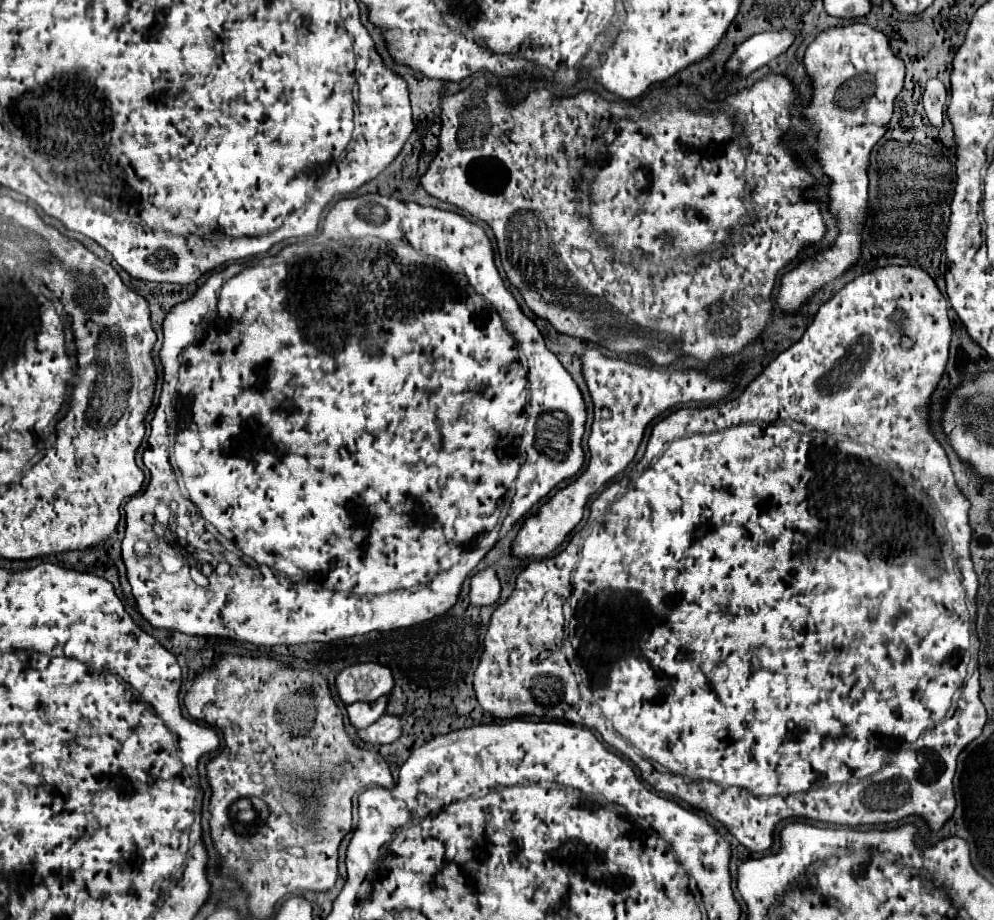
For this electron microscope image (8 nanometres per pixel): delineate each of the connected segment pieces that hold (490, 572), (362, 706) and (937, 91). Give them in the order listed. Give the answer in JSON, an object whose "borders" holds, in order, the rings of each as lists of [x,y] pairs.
{"borders":[[[[482,569],[470,579],[470,601],[472,605],[494,605],[500,597],[500,583],[494,569]]],[[[382,695],[372,703],[368,703],[368,701],[352,703],[346,707],[348,719],[356,729],[364,729],[364,727],[372,725],[374,721],[378,721],[378,717],[386,711],[386,705],[388,705],[388,695]]],[[[930,79],[926,83],[922,103],[924,103],[924,111],[926,111],[928,121],[934,127],[942,127],[944,107],[946,107],[946,87],[942,85],[940,79]]]]}

